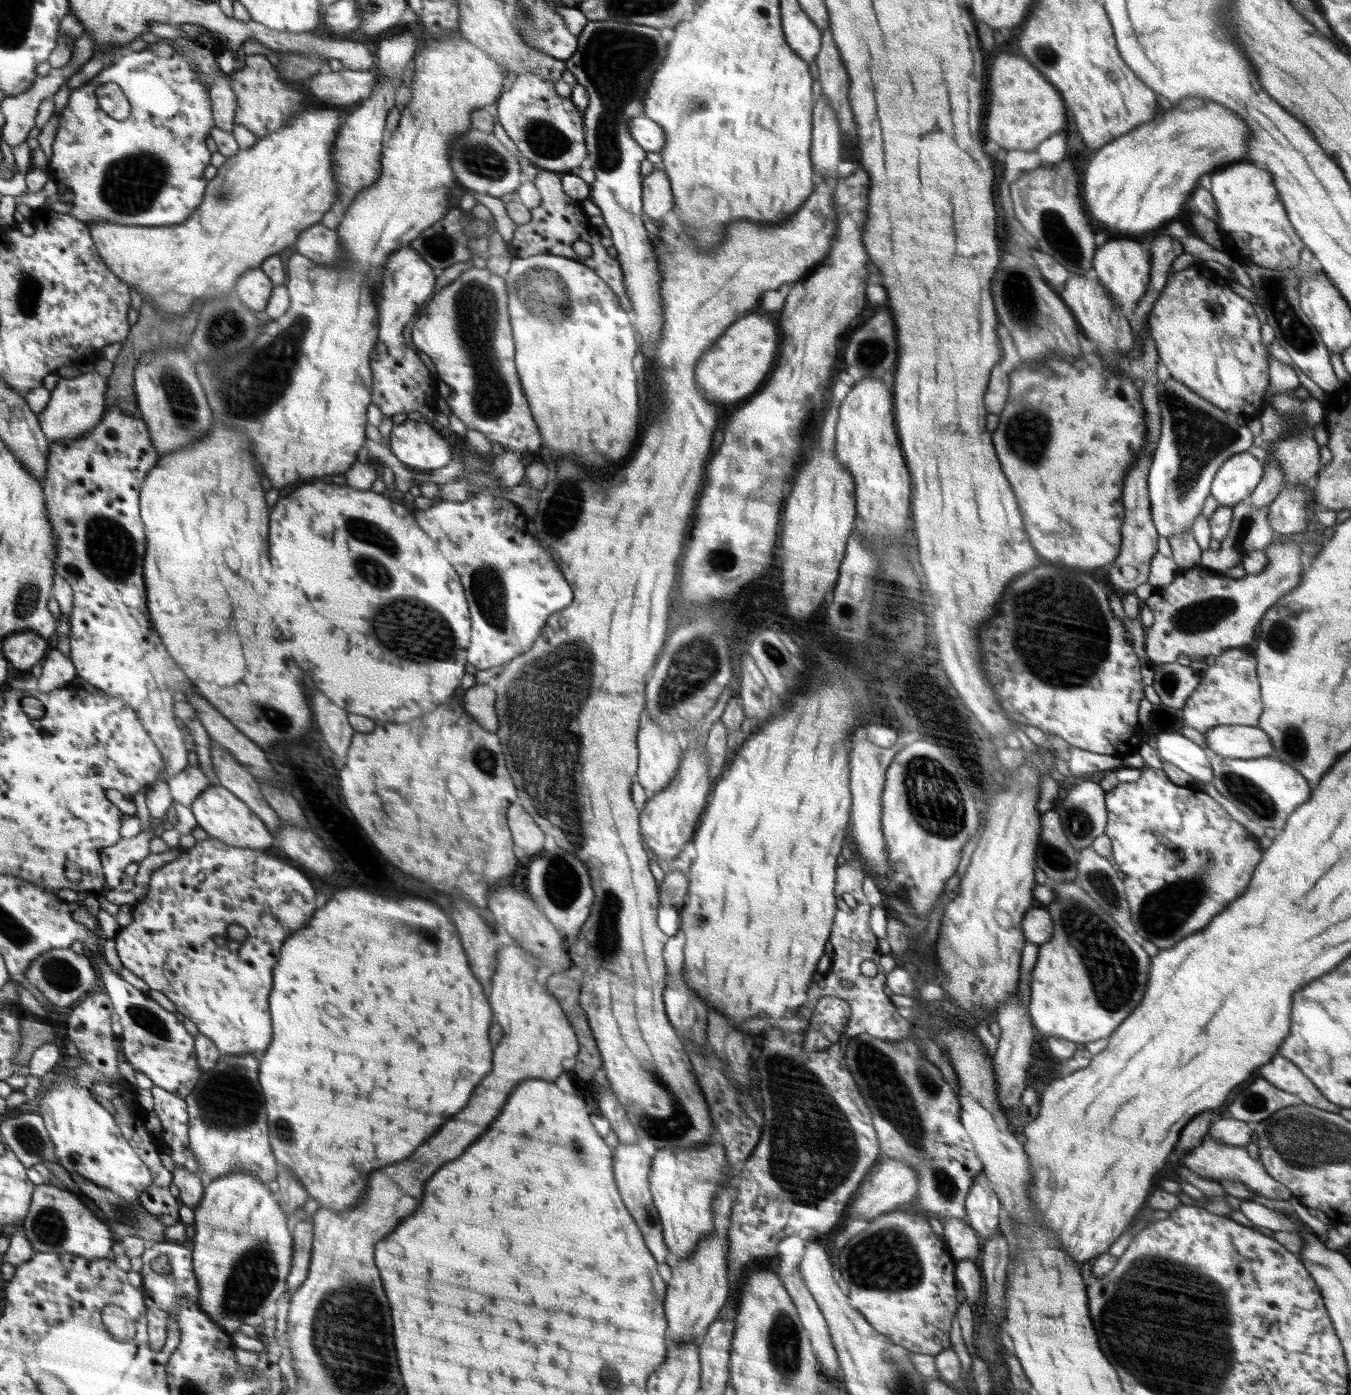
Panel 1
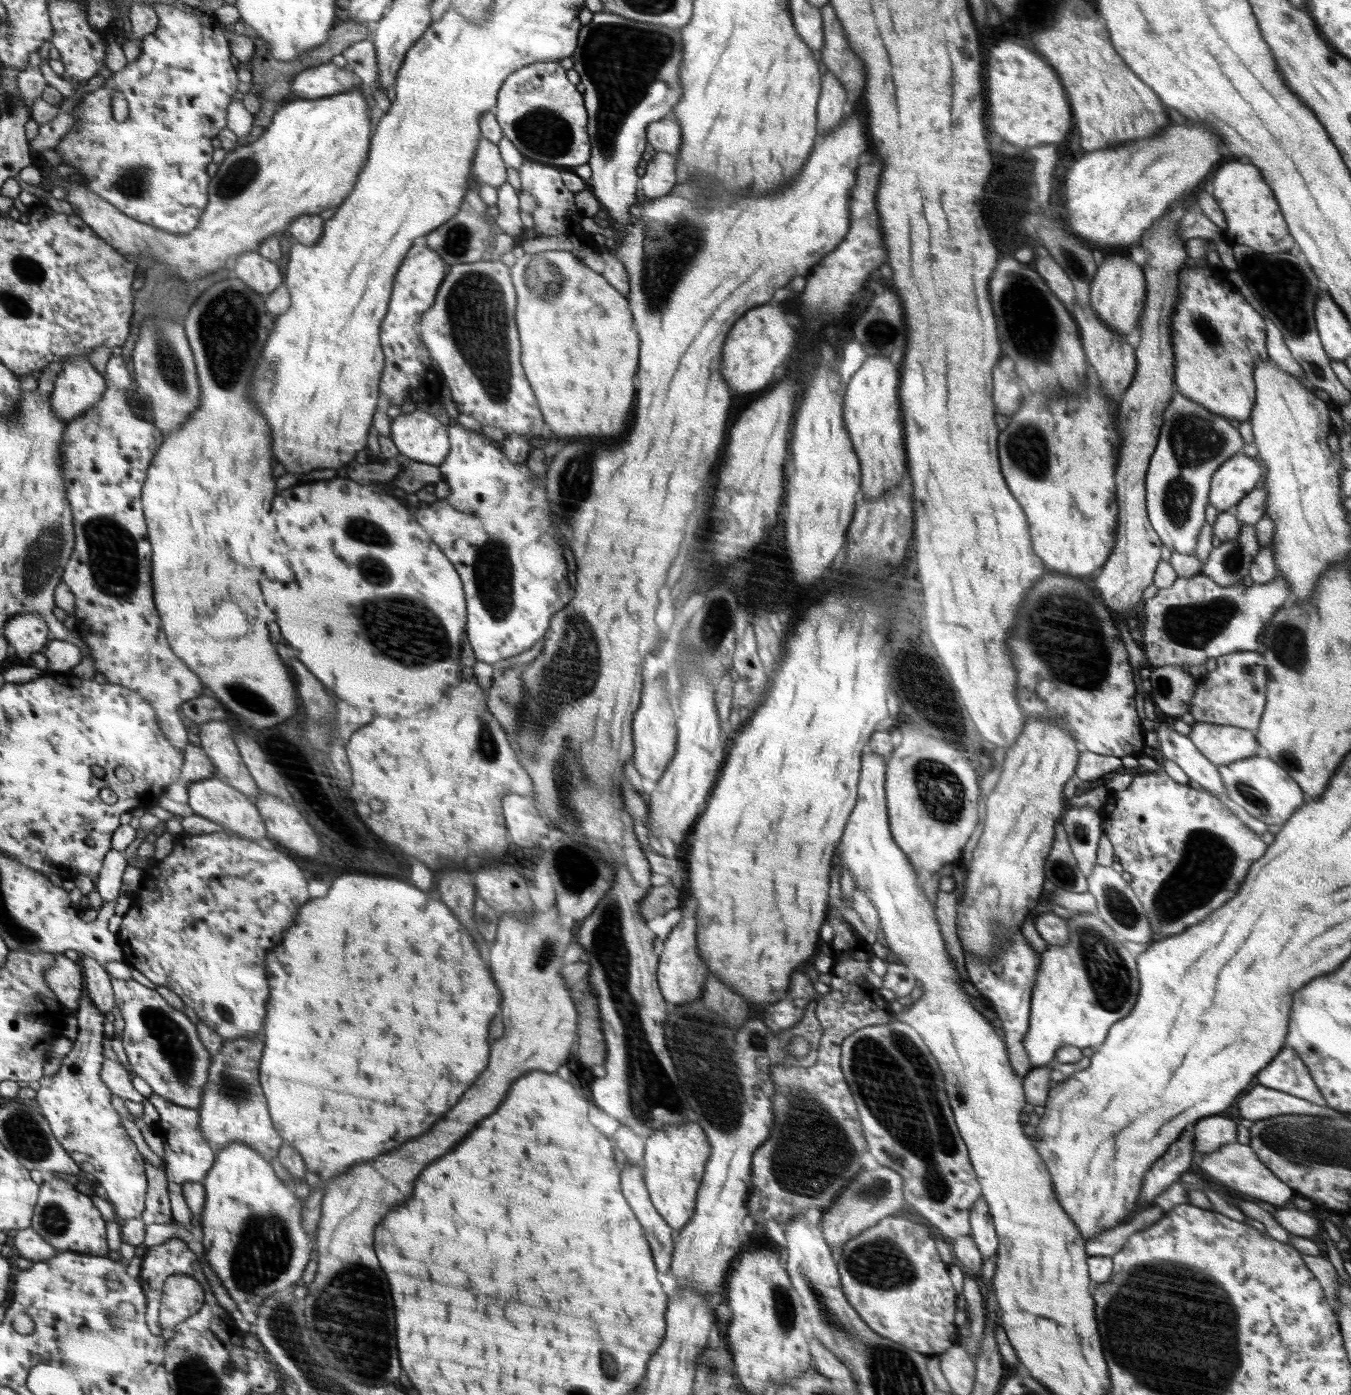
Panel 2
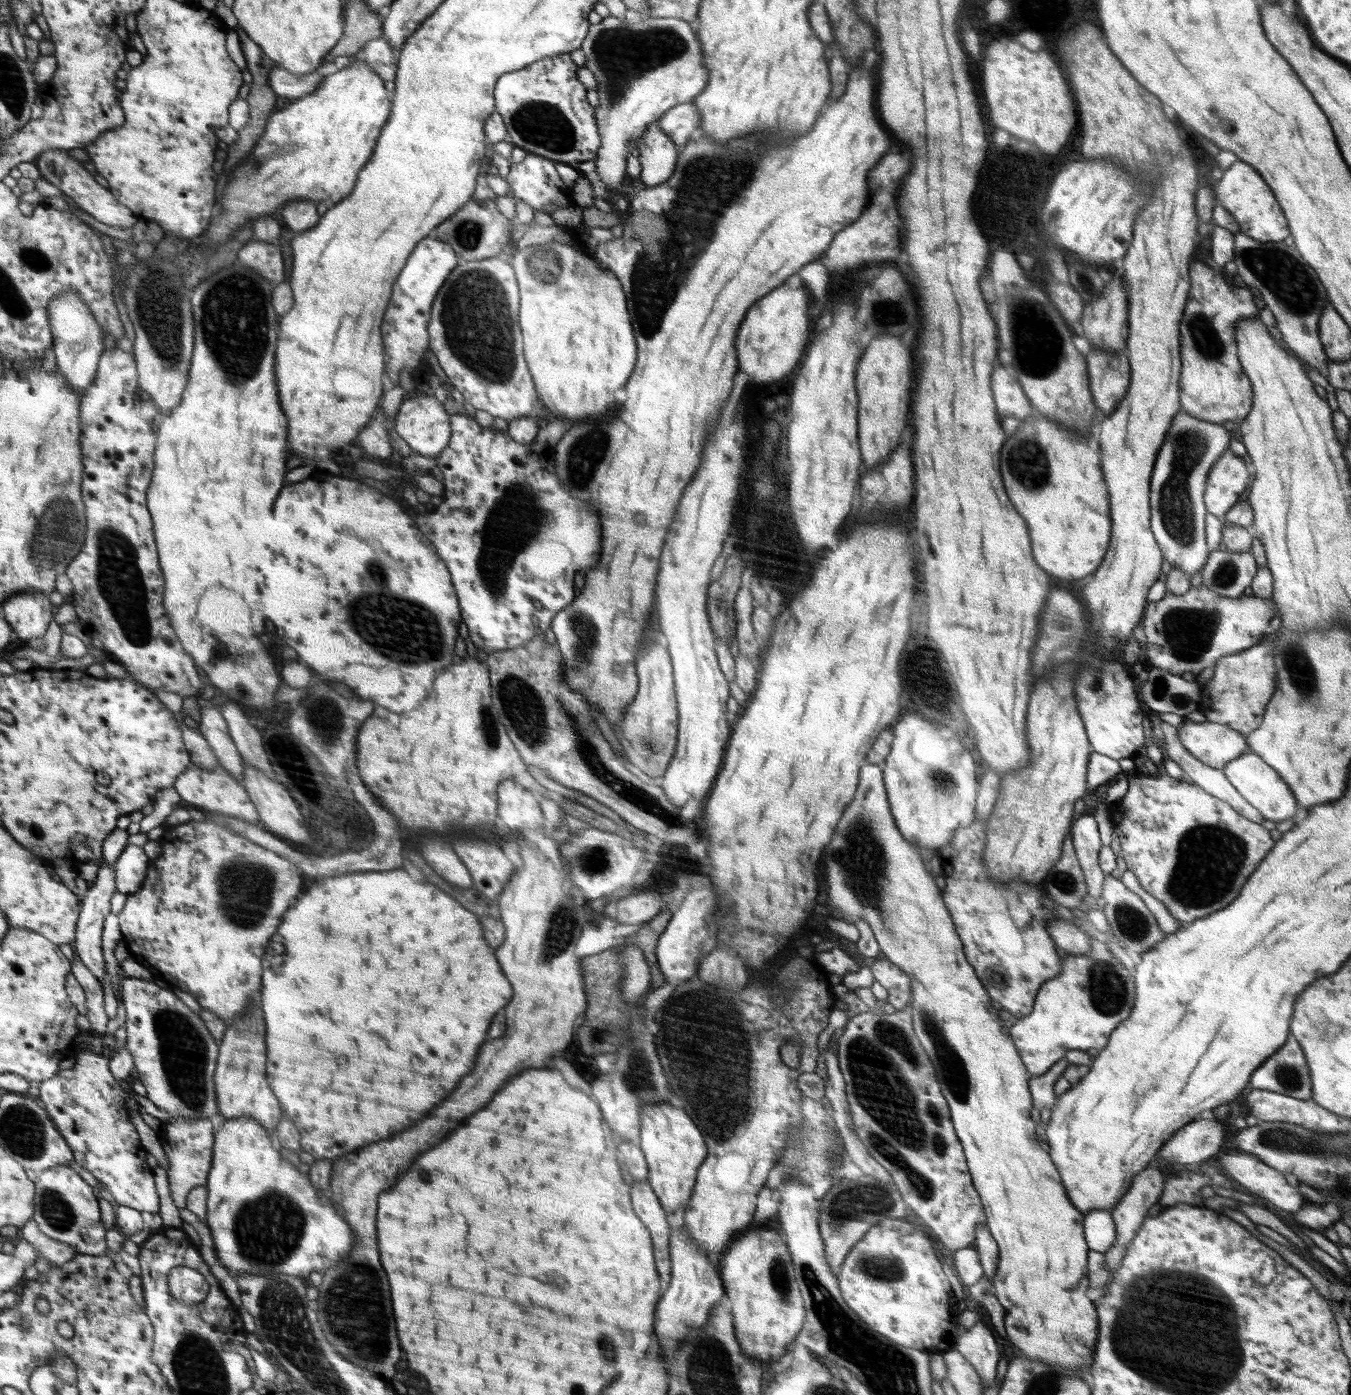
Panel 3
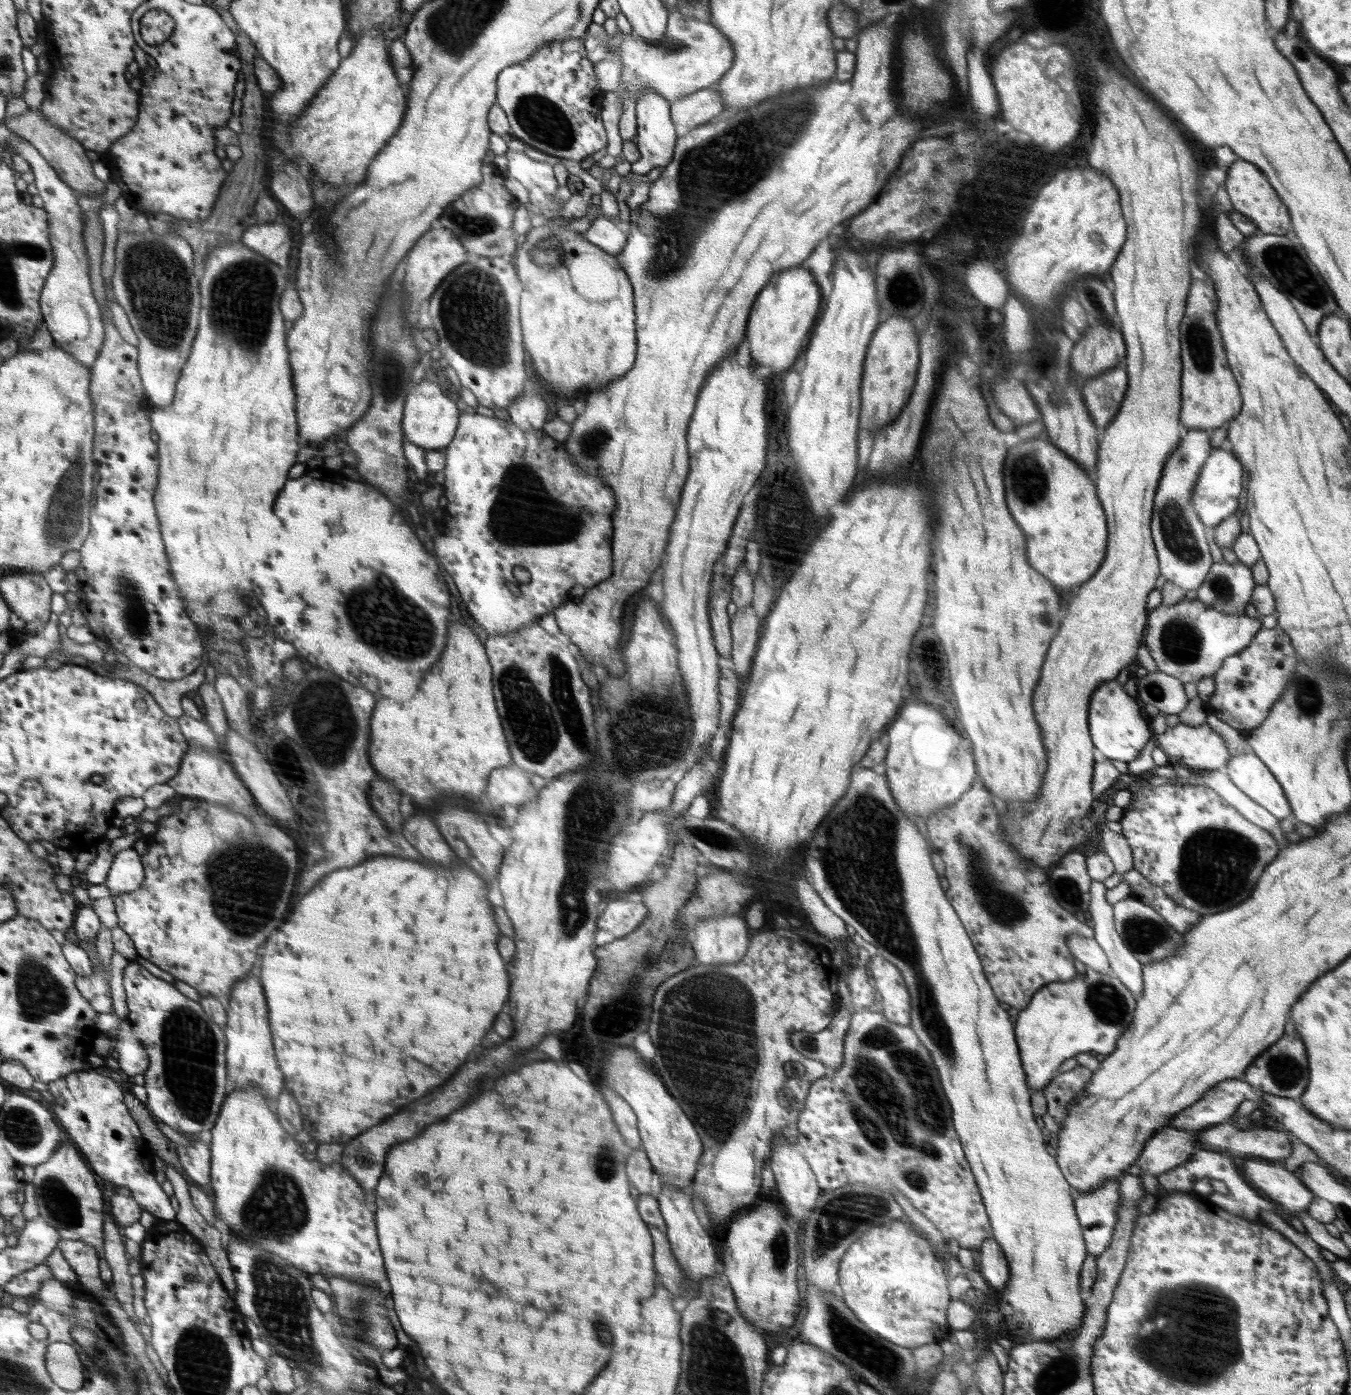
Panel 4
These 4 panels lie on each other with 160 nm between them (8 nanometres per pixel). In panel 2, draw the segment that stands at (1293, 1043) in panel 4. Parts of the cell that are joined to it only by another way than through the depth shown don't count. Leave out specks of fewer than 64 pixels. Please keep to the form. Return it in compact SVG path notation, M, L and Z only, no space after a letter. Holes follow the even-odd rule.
M1285 1045L1283 1049L1258 1074L1262 1086L1281 1090L1294 1097L1312 1102L1318 1106L1327 1106L1320 1096L1316 1084L1312 1082L1306 1065L1293 1048Z

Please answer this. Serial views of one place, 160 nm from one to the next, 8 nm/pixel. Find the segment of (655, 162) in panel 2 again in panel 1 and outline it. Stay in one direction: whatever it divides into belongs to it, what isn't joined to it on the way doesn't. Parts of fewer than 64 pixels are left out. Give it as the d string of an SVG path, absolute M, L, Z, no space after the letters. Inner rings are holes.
M663 170L653 171L645 176L644 199L645 213L655 224L662 222L662 216L668 214L674 206L670 181Z

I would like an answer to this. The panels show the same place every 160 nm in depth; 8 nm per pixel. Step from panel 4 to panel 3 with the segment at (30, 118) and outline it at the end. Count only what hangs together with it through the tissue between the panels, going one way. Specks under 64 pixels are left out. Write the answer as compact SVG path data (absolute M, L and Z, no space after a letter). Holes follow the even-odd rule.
M53 148L43 152L35 164L44 180L54 184L66 196L72 198L76 206L81 210L91 214L96 220L108 226L119 226L120 228L133 228L139 218L129 207L124 206L113 197L113 193L108 190L106 185L99 179L90 175L83 167L83 162L73 159L68 155L68 150Z

